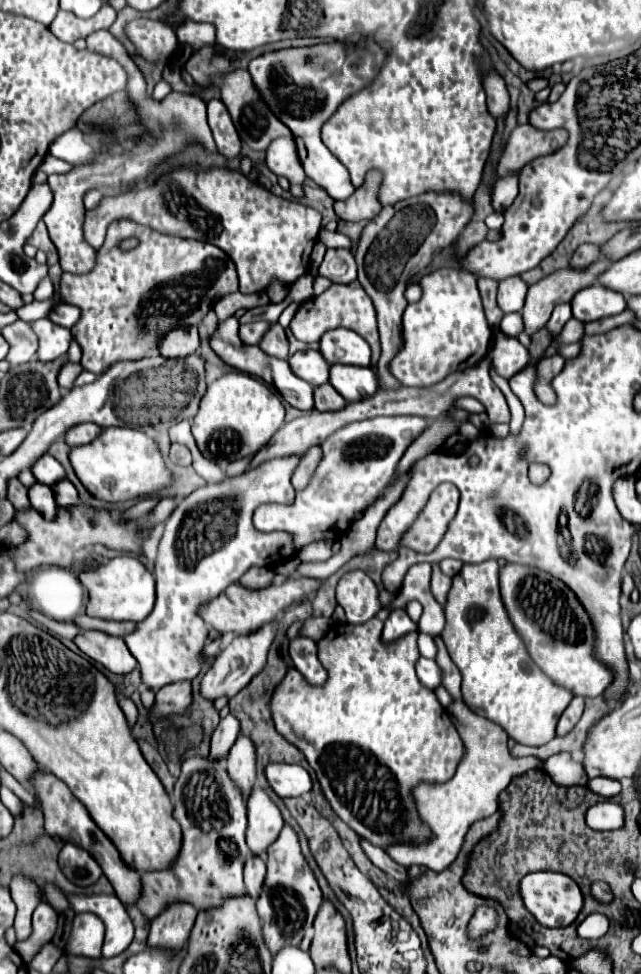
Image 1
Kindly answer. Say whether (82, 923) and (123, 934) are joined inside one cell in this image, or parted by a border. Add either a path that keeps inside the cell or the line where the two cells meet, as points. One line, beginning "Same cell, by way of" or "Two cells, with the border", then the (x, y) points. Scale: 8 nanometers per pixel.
Two cells, with the border (75, 914), (83, 912), (92, 912), (103, 921), (103, 924), (105, 925), (104, 942), (102, 945), (103, 959)

